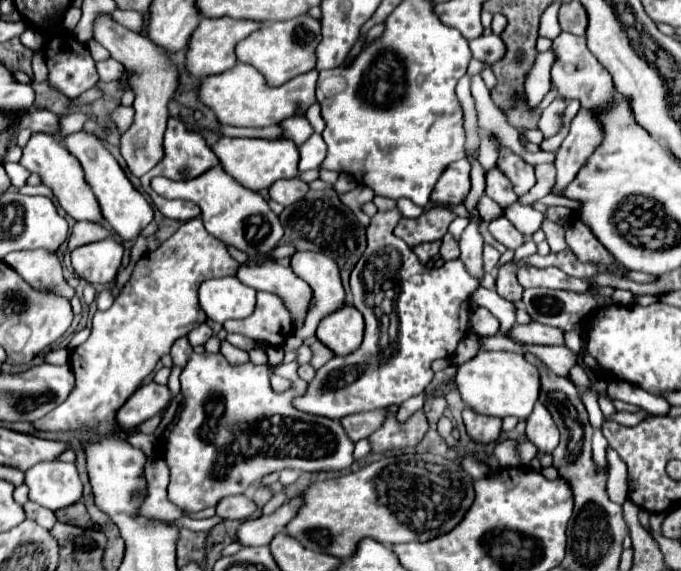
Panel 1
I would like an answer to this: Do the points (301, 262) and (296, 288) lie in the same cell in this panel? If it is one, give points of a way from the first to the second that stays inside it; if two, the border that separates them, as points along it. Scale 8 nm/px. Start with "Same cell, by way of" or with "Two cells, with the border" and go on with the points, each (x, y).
Two cells, with the border (291, 267), (292, 271), (310, 285), (313, 291), (312, 306), (309, 308), (304, 326), (301, 329), (295, 329)

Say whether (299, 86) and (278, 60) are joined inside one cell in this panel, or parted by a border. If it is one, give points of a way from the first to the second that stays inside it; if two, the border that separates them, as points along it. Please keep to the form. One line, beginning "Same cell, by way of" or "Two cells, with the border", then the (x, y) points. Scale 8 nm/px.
Two cells, with the border (237, 62), (255, 67), (259, 74), (264, 76), (266, 83), (270, 87), (280, 87), (280, 85), (288, 83), (290, 79), (316, 68)

